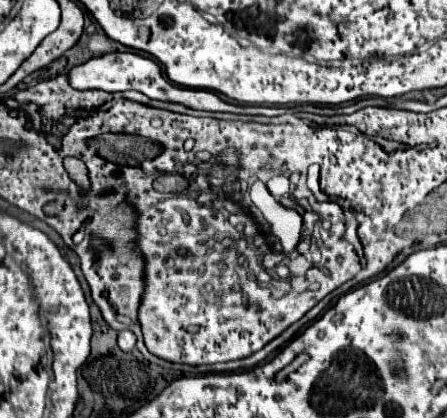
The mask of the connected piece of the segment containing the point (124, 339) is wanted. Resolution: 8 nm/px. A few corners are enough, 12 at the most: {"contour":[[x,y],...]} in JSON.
{"contour":[[130,330],[118,332],[118,348],[132,352],[136,336]]}

